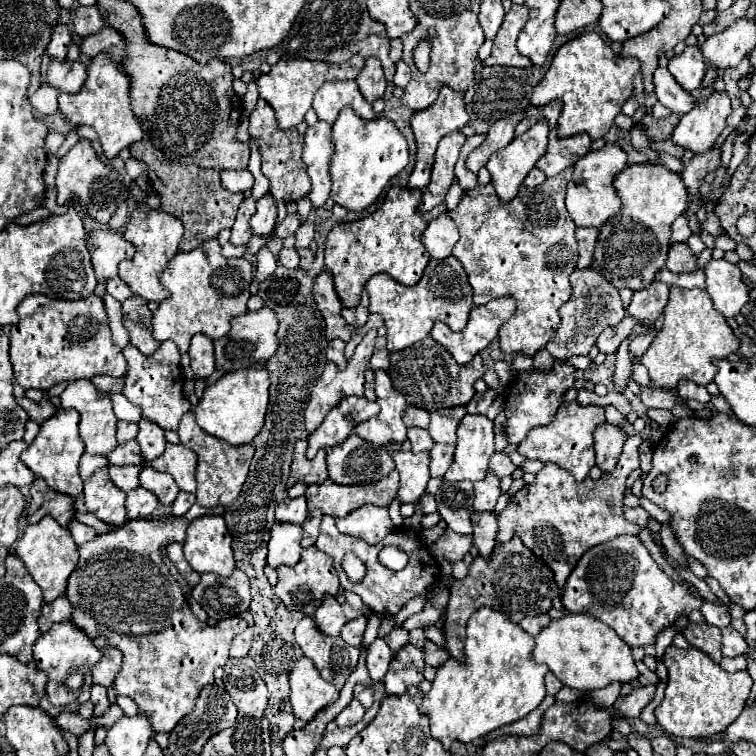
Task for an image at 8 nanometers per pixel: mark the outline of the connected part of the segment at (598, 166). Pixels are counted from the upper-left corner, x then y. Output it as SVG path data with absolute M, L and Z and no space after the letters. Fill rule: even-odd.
M604 145L598 151L590 151L574 165L572 181L568 183L566 209L578 227L602 227L612 215L620 211L620 197L614 189L614 177L626 167L626 153L618 145Z

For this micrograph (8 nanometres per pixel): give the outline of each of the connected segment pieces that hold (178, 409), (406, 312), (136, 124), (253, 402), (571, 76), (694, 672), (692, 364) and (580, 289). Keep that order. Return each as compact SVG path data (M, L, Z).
M162 341L154 355L144 355L144 353L136 351L136 347L132 347L132 345L128 345L122 353L128 361L128 369L124 373L122 395L142 411L144 419L160 425L162 429L174 429L176 431L184 411L190 411L188 399L182 397L178 347L172 341Z
M454 255L442 261L430 259L422 279L412 287L396 283L390 275L376 273L368 279L366 291L370 295L370 313L382 313L384 317L388 351L400 351L424 339L430 333L434 321L446 323L452 331L464 329L472 309L472 287L468 283L464 267L454 259Z
M100 53L90 61L88 79L82 85L82 89L74 95L70 93L58 95L60 111L66 117L66 121L72 125L92 125L100 135L102 151L108 159L118 157L118 153L124 147L130 147L144 135L142 123L136 119L130 107L130 83L132 83L130 75L122 71L122 67L116 65L108 53Z
M240 369L224 373L216 383L204 389L200 403L196 407L196 423L210 435L228 441L230 445L252 443L264 425L264 415L268 407L268 371L266 369Z
M594 31L582 33L556 51L548 73L532 91L530 103L540 107L552 99L560 99L564 105L558 117L558 135L572 137L578 133L588 133L592 139L600 139L608 133L614 117L632 95L634 77L638 71L638 59L616 55L610 45L606 45L604 39Z
M674 645L666 649L664 665L668 667L666 693L654 711L656 721L664 731L678 737L706 739L724 733L726 727L742 713L752 689L752 677L748 671L728 673L718 663L708 659L708 655L704 655L700 649L678 649Z
M674 285L670 287L670 301L664 309L662 329L656 333L652 345L642 355L642 363L648 369L652 387L676 389L684 379L708 385L716 375L712 357L728 357L734 353L738 353L738 339L728 327L724 315L712 307L710 295L704 289L682 291Z
M574 269L574 273L570 275L570 283L572 283L572 295L570 299L560 307L560 327L556 329L554 337L548 341L546 349L554 359L568 359L572 355L588 355L592 345L596 343L596 337L608 327L608 325L616 325L620 319L624 319L624 305L620 301L618 289L604 279L598 271L594 269Z

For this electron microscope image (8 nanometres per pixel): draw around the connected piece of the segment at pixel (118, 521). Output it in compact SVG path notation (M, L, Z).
M108 467L98 469L92 479L84 483L84 505L88 513L92 513L114 529L122 527L128 521L124 501L126 493L112 483Z

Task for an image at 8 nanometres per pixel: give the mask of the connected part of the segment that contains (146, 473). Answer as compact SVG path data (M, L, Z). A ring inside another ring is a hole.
M144 465L142 467L140 485L144 485L144 489L156 493L156 497L158 497L158 501L162 505L172 505L174 499L176 499L176 495L178 495L178 485L172 479L172 475L158 473L150 465Z

